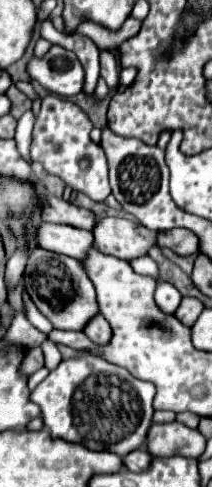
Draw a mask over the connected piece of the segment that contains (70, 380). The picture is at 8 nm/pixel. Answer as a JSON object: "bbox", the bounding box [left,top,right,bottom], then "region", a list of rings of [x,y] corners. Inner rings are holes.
{"bbox":[31,357,155,457],"region":[[[75,357],[75,359],[63,359],[57,369],[53,369],[33,391],[31,401],[41,407],[41,419],[43,425],[49,429],[53,439],[63,439],[69,443],[79,443],[91,451],[111,451],[119,457],[125,457],[127,453],[139,449],[145,445],[147,431],[151,427],[153,417],[153,397],[155,397],[155,385],[135,379],[127,369],[115,367],[99,357]]]}

